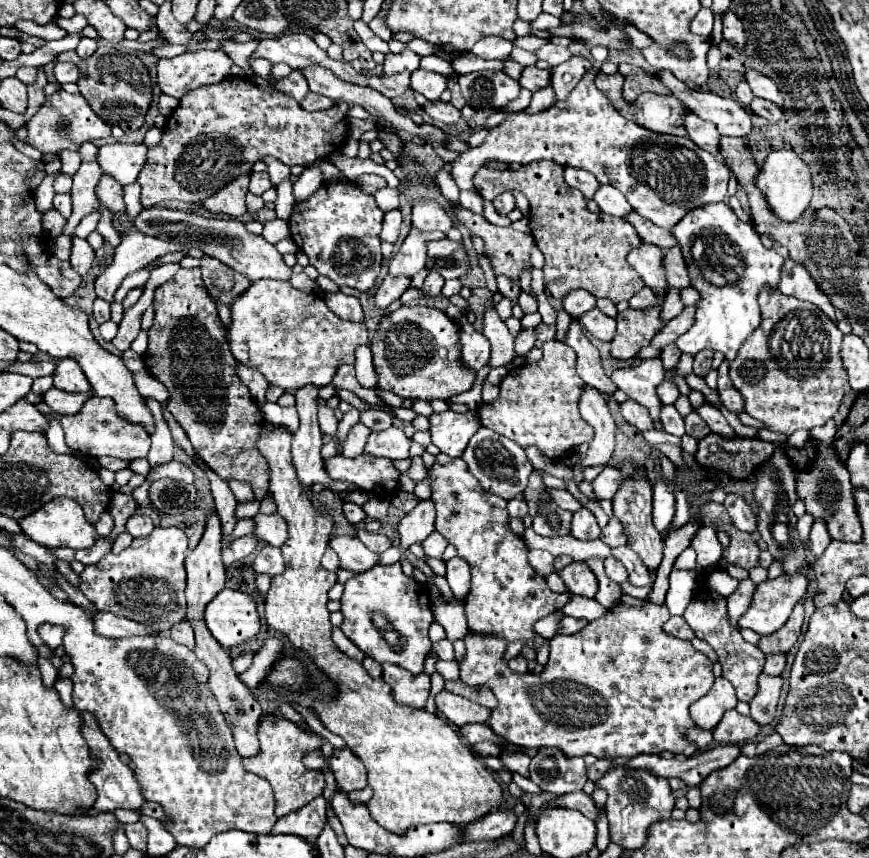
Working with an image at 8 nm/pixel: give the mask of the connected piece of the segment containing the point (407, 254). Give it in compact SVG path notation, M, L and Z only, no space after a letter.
M410 228L404 244L400 246L398 254L390 260L390 274L408 274L414 276L422 268L426 268L426 244L430 240L442 240L446 238L442 232L422 232L416 228Z

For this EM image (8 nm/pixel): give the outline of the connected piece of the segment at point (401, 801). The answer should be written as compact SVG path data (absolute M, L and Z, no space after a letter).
M262 428L262 434L258 438L258 450L268 460L270 466L270 492L276 500L278 514L286 520L290 538L282 546L282 554L286 560L286 570L272 578L272 586L266 594L266 624L282 634L288 636L288 640L296 646L312 654L314 662L332 678L338 682L340 692L334 700L328 702L316 702L314 710L324 722L324 726L338 734L346 746L362 760L368 772L368 784L374 788L374 796L368 802L372 818L386 830L396 832L398 836L404 836L408 828L416 824L433 824L450 822L456 824L460 830L464 830L470 822L480 820L482 816L490 814L492 808L500 808L502 804L502 786L496 782L492 772L486 770L482 760L478 760L470 746L462 744L460 736L436 714L430 714L424 708L414 708L408 704L398 704L392 696L392 688L382 678L372 678L360 662L348 658L344 652L338 650L338 646L332 642L332 624L330 624L330 612L326 608L328 604L328 590L336 584L336 572L330 572L322 568L320 558L324 550L328 548L334 522L328 516L328 512L318 512L312 506L312 500L308 496L308 490L298 480L298 474L292 464L292 452L290 452L292 436L284 428L278 428L274 432L268 432Z

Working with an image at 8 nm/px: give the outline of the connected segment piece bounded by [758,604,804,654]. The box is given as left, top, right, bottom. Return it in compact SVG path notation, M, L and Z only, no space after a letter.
M798 604L792 612L792 616L788 618L788 622L778 630L772 632L770 636L762 636L760 640L760 650L764 654L776 654L776 652L788 652L800 638L802 632L802 624L804 624L804 606Z

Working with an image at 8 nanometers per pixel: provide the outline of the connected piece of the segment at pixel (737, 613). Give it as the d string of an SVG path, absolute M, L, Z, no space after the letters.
M748 578L748 580L742 580L736 588L734 594L728 596L728 612L730 612L730 622L736 626L738 618L742 616L744 608L750 606L750 600L752 600L752 594L756 590L756 584Z

